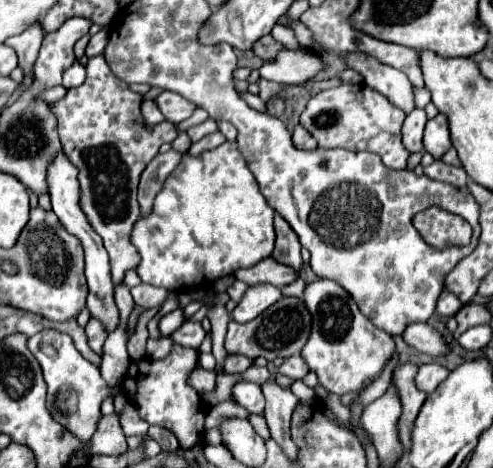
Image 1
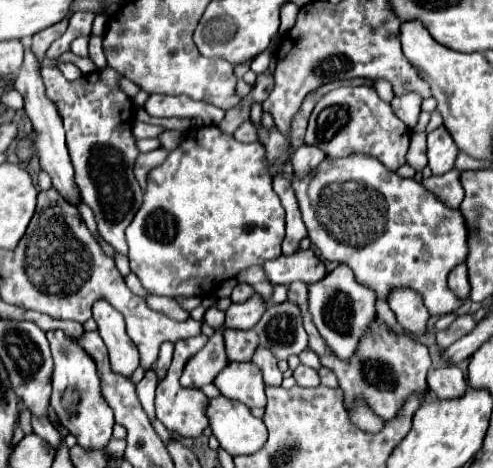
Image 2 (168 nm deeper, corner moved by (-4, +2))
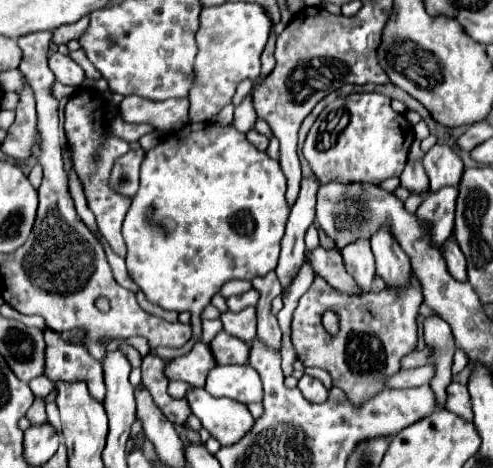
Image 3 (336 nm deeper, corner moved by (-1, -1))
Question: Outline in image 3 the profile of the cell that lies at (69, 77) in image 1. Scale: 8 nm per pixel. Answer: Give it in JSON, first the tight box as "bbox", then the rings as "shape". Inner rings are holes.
{"bbox":[49,52,85,88],"shape":[[[55,52],[51,58],[49,58],[49,68],[53,70],[55,78],[61,82],[61,84],[69,84],[69,86],[75,86],[79,88],[81,82],[85,80],[85,72],[83,68],[73,62],[69,56],[63,56],[59,52]]]}

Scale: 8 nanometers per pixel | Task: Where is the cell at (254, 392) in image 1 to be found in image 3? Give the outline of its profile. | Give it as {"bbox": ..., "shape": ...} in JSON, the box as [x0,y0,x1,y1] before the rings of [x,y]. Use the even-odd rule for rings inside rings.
{"bbox":[205,364,263,404],"shape":[[[249,364],[213,366],[209,370],[205,390],[211,396],[227,396],[227,398],[233,398],[243,404],[263,400],[261,378],[257,376],[257,372]]]}

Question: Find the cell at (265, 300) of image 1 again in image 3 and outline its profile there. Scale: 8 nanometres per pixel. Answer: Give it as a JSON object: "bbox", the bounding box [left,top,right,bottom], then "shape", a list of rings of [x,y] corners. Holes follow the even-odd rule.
{"bbox":[221,308,257,342],"shape":[[[245,308],[241,312],[223,312],[221,314],[221,322],[223,322],[223,330],[235,338],[241,338],[243,342],[251,342],[257,336],[257,316],[255,316],[255,308]]]}

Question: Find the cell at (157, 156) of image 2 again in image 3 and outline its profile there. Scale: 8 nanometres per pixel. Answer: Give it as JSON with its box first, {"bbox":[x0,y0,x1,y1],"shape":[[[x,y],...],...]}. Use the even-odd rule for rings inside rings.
{"bbox":[109,148,145,198],"shape":[[[141,148],[129,150],[121,158],[115,160],[111,176],[109,176],[109,186],[119,192],[121,196],[133,198],[139,188],[139,166],[143,162],[145,152]]]}

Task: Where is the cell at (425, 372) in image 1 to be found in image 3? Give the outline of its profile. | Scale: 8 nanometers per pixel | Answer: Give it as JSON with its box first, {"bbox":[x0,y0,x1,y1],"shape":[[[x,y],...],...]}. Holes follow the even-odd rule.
{"bbox":[447,382,473,422],"shape":[[[451,382],[447,396],[449,396],[447,398],[447,410],[457,414],[459,418],[463,418],[465,422],[471,422],[473,420],[473,410],[471,410],[471,398],[469,398],[467,386]]]}

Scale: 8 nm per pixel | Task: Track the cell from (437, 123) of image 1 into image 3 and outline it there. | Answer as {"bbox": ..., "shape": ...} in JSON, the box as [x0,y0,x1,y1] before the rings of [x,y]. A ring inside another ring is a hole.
{"bbox":[423,144,463,192],"shape":[[[435,144],[423,158],[423,168],[431,180],[431,192],[437,192],[445,186],[457,186],[463,176],[463,162],[459,154],[449,148]]]}

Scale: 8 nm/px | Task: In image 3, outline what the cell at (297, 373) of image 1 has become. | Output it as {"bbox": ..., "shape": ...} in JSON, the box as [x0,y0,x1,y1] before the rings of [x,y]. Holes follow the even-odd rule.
{"bbox":[299,374,329,402],"shape":[[[307,374],[299,380],[299,390],[301,390],[301,394],[303,394],[305,398],[309,398],[311,402],[325,402],[327,396],[329,396],[329,390],[327,390],[317,378],[307,376]]]}

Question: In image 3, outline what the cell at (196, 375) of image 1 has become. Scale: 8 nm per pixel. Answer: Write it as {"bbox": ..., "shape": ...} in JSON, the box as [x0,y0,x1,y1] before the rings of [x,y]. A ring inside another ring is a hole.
{"bbox":[165,342,215,386],"shape":[[[195,342],[191,352],[175,360],[169,360],[169,364],[165,366],[165,376],[169,380],[183,380],[189,386],[205,386],[207,372],[213,366],[215,362],[209,352],[209,344]]]}

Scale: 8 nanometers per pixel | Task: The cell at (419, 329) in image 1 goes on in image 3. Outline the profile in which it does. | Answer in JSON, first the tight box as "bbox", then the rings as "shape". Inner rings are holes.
{"bbox":[371,226,411,286],"shape":[[[381,226],[371,236],[371,248],[375,254],[377,274],[387,282],[387,286],[405,286],[411,276],[411,262],[389,226]]]}

